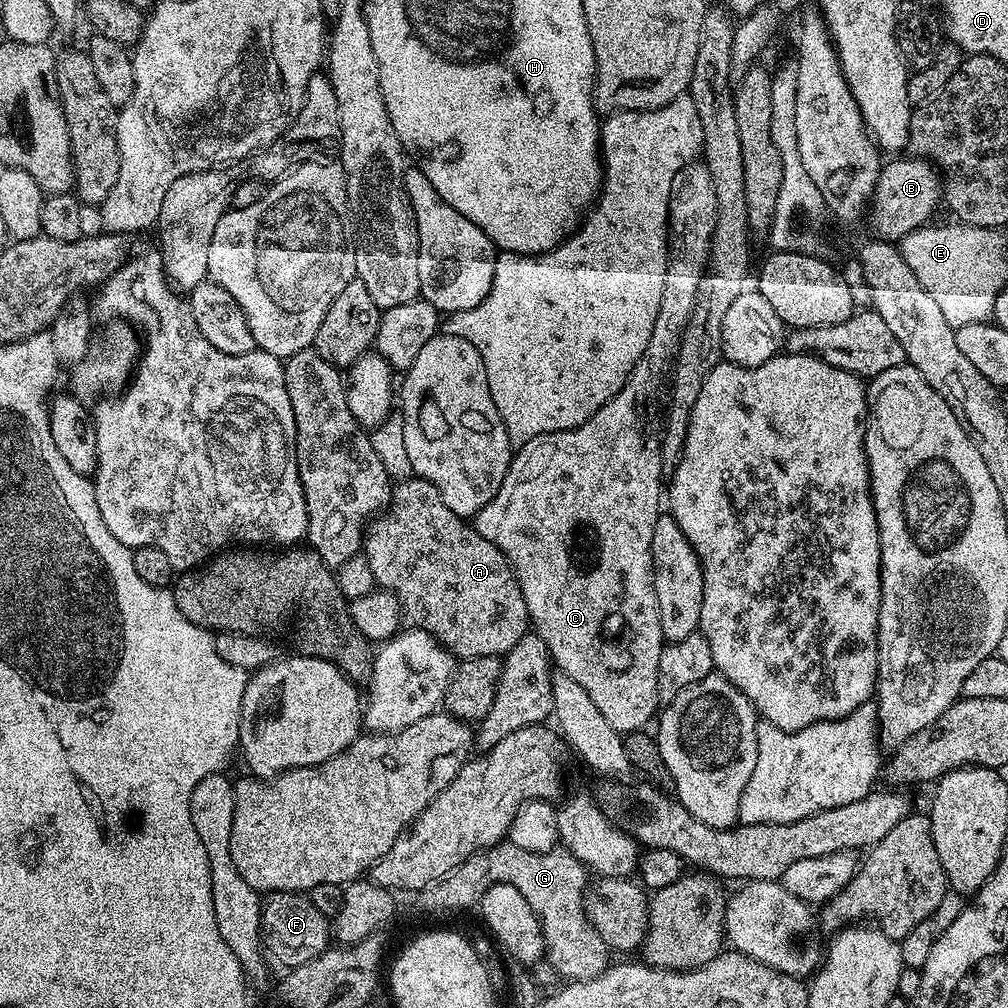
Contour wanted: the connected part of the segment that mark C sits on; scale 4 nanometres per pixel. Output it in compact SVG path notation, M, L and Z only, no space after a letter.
M693 162L684 164L682 170L678 170L678 174L674 174L674 182L670 182L670 202L668 203L668 273L666 274L666 286L662 290L662 306L658 310L658 322L654 322L654 334L650 334L650 342L646 346L646 350L642 354L642 358L634 366L634 370L628 376L627 384L622 386L622 390L618 394L614 394L614 398L610 398L610 402L603 404L592 417L586 422L582 422L582 426L571 428L570 430L562 430L561 432L551 432L550 434L542 434L534 437L530 442L519 445L518 451L513 455L512 465L506 470L506 478L502 478L502 486L498 486L498 494L494 494L494 498L490 498L490 502L486 502L486 506L482 506L480 513L474 518L474 527L478 534L482 534L482 538L486 538L490 542L494 542L494 546L498 546L498 550L502 550L502 554L508 559L508 565L512 567L512 572L516 576L518 586L522 590L522 598L526 598L526 610L528 611L528 618L531 627L539 634L546 642L548 647L548 654L551 663L555 665L559 671L564 672L570 678L574 678L574 682L578 682L578 686L582 686L582 690L586 690L586 694L590 694L590 702L594 702L594 706L598 706L598 710L602 714L602 718L606 718L606 722L610 722L610 726L614 726L614 730L621 734L630 732L639 732L645 727L644 723L648 719L655 717L658 712L658 705L661 703L660 695L658 694L658 658L662 658L662 650L666 643L664 635L662 634L662 622L658 622L658 602L654 594L654 565L652 563L652 543L654 542L654 526L656 520L662 515L662 484L660 488L660 472L665 471L664 461L660 459L660 441L657 433L652 433L648 429L648 420L644 415L648 412L648 407L655 402L656 399L661 399L661 392L659 394L662 380L669 375L669 372L674 364L674 357L676 355L676 348L680 345L681 337L684 335L684 328L688 325L690 314L696 305L696 295L698 294L698 282L708 267L708 255L712 249L712 235L714 234L714 226L716 225L716 195L714 194L714 182L710 178L710 170L703 162Z

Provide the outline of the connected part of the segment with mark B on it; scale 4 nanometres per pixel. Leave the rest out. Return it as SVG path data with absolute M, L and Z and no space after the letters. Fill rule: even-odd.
M892 158L892 160L883 165L880 169L880 177L876 183L876 189L870 201L870 217L872 216L872 228L877 237L883 238L889 242L899 242L906 234L914 230L925 227L928 220L936 212L936 207L942 204L942 177L935 167L929 161L919 158Z

